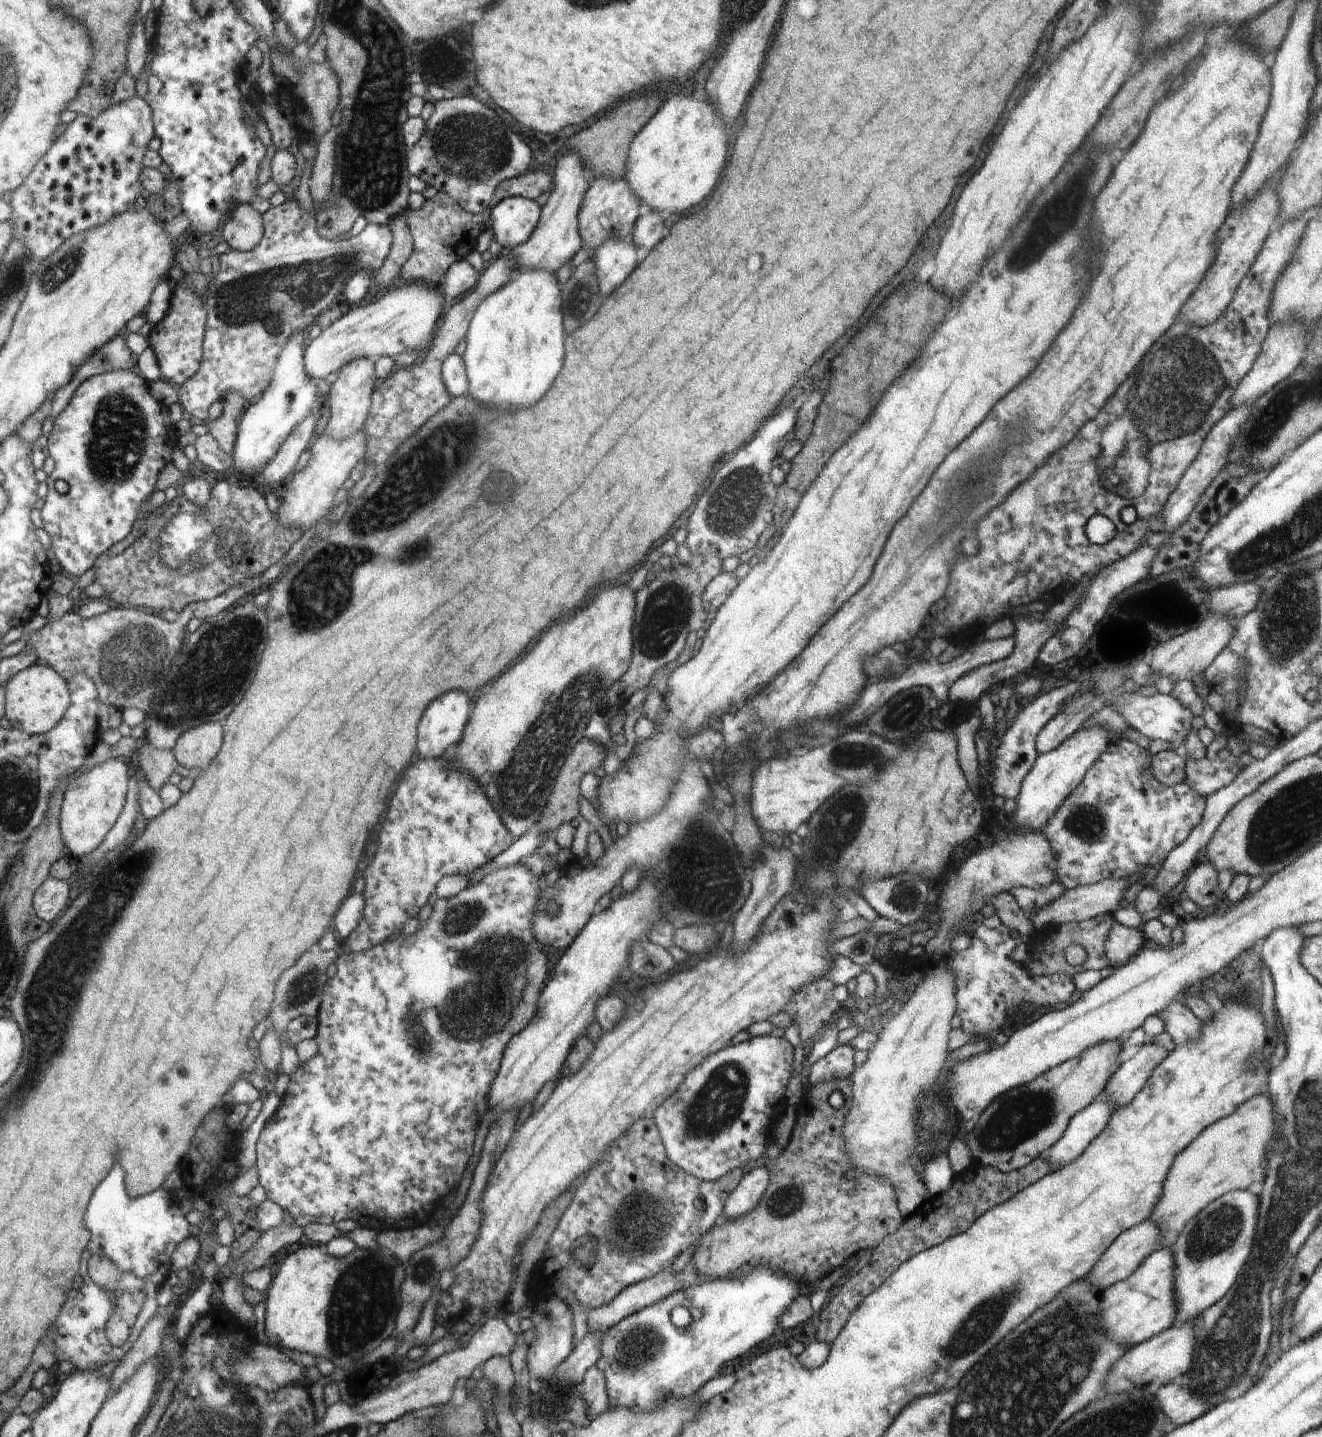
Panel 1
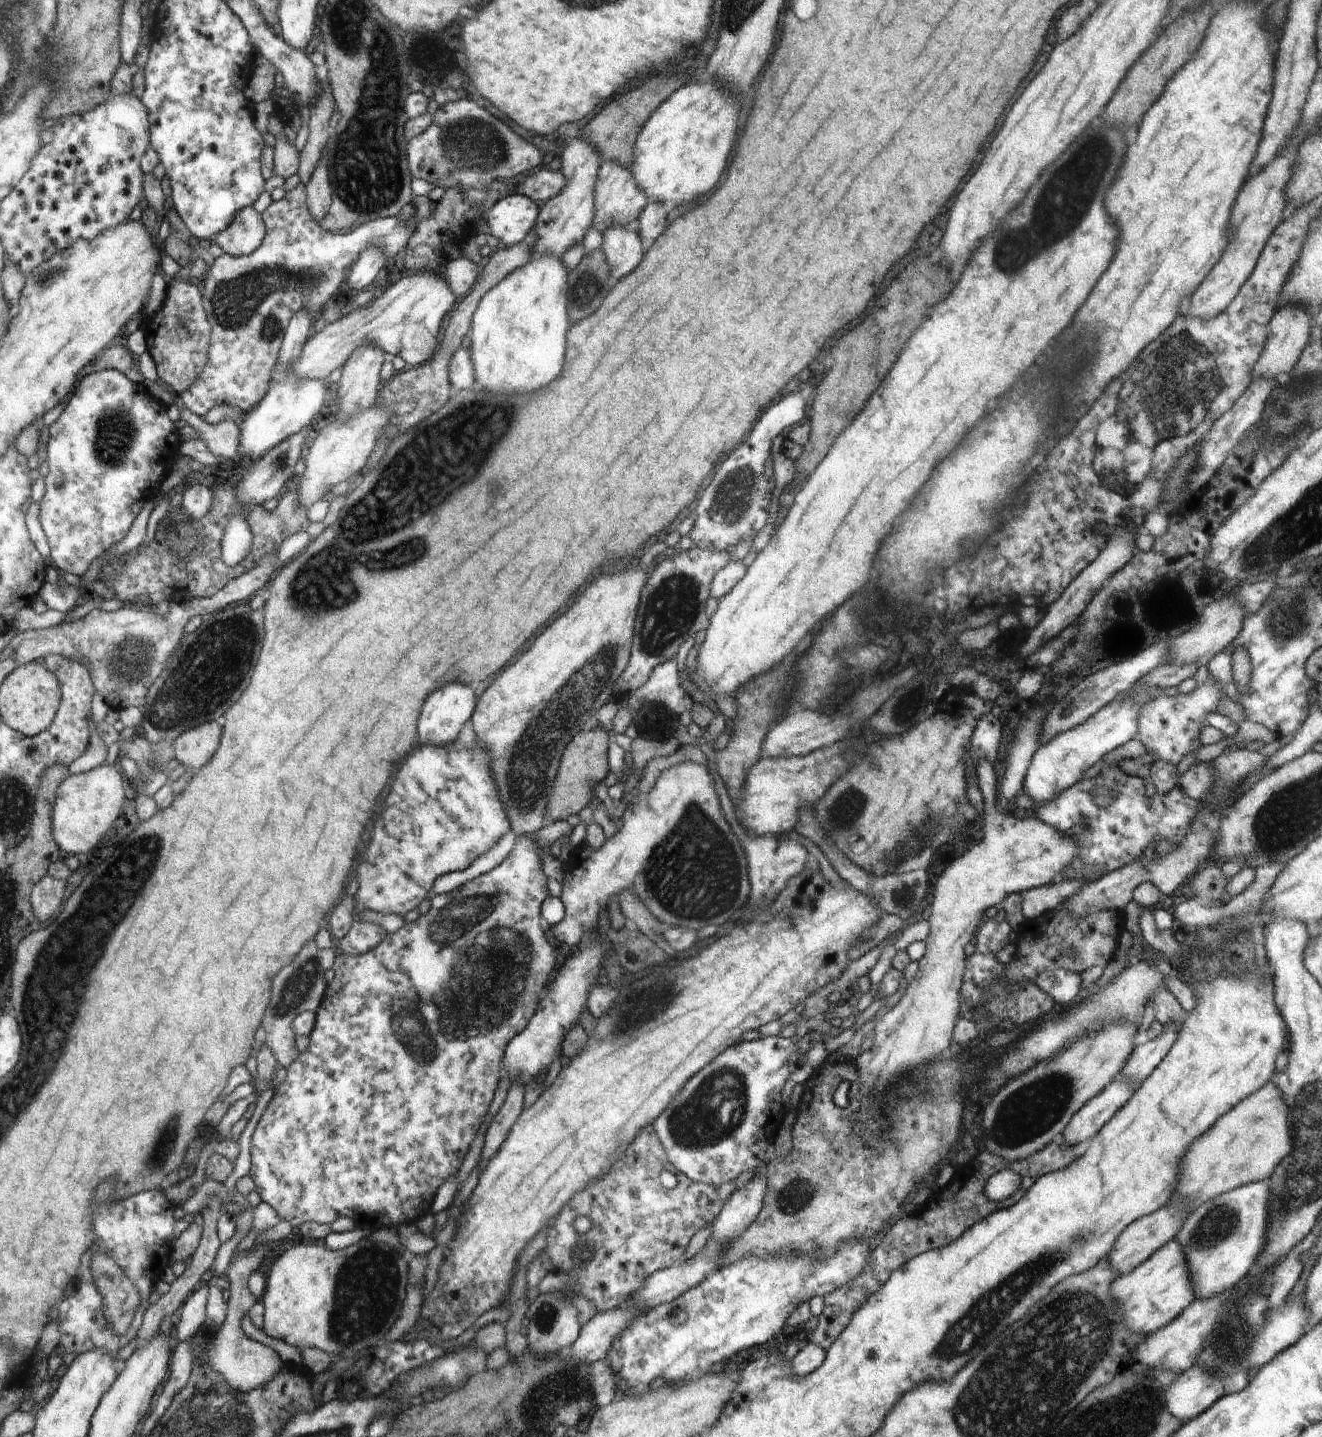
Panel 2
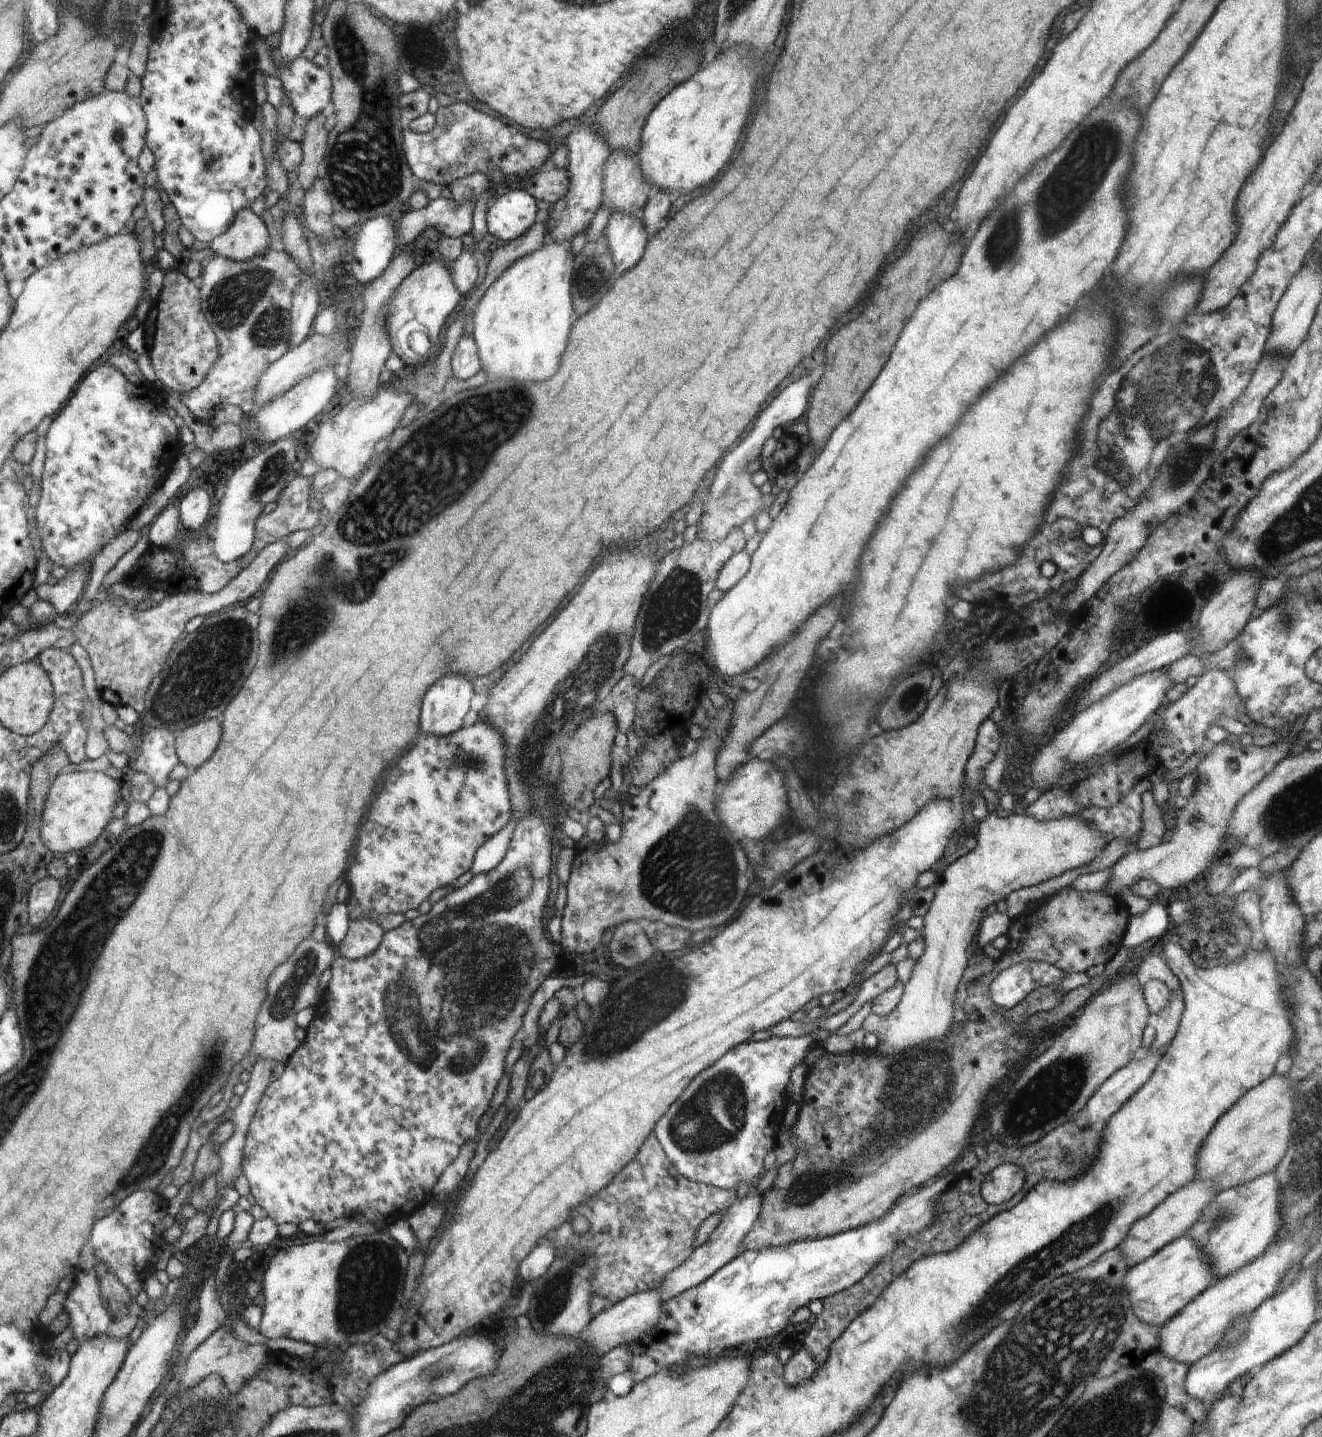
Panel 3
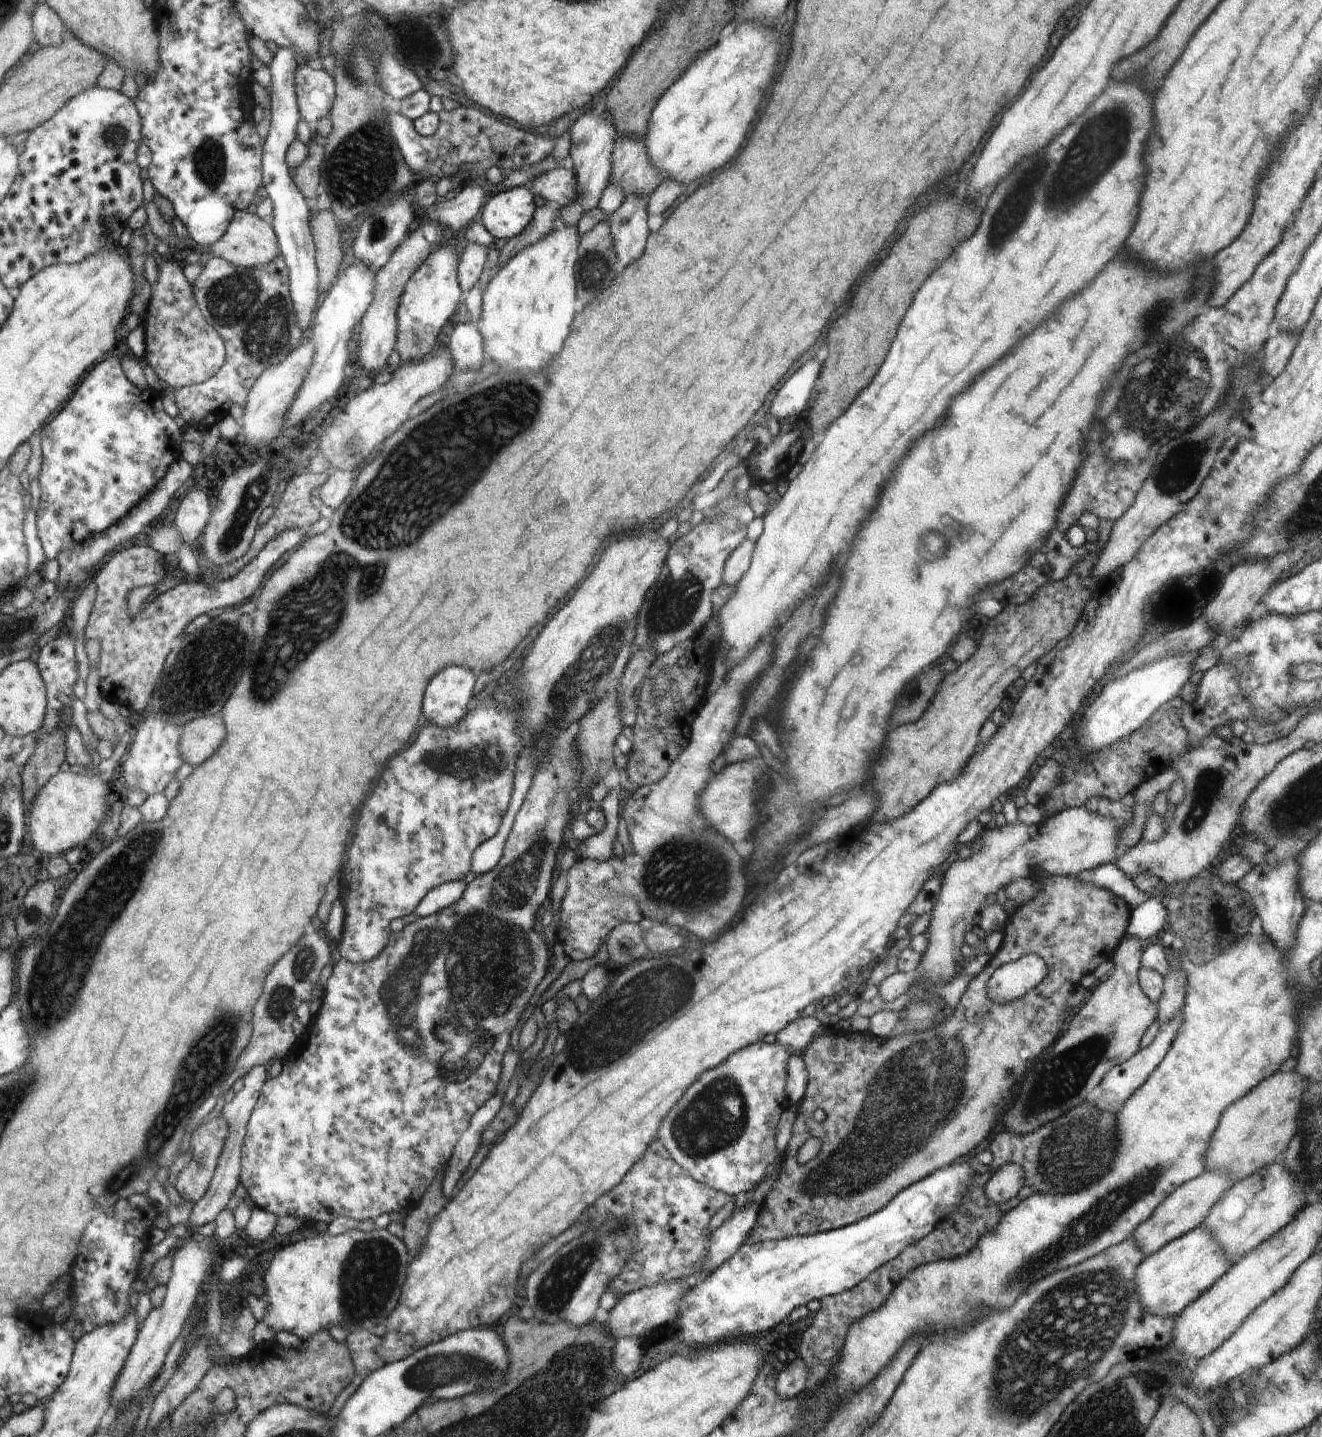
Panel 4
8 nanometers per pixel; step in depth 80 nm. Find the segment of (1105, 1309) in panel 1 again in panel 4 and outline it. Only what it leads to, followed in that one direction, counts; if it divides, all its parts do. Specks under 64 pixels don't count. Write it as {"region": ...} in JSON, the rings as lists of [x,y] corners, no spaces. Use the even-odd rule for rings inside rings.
{"region":[[[1196,1227],[1140,1261],[1134,1280],[1141,1307],[1158,1317],[1177,1317],[1186,1306],[1206,1293],[1230,1266],[1231,1259],[1227,1258],[1211,1232],[1205,1227]]]}

